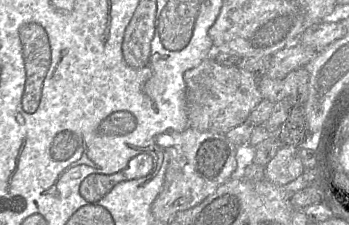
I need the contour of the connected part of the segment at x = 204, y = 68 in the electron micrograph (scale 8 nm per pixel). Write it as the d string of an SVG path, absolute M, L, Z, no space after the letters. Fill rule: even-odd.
M206 58L197 67L185 71L186 110L189 126L203 132L224 133L244 123L263 99L258 78L237 66L218 64Z

